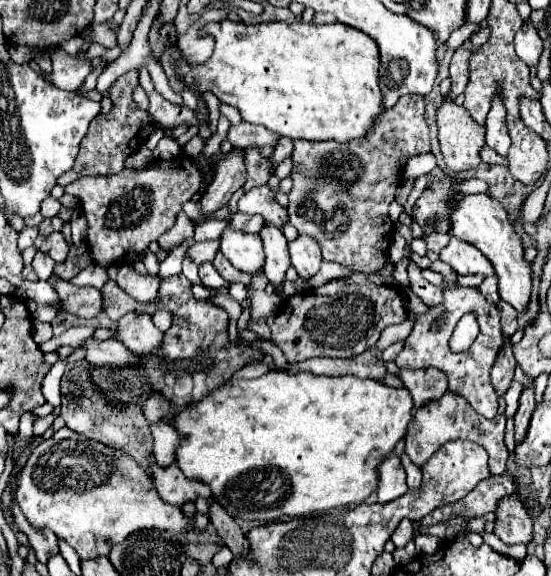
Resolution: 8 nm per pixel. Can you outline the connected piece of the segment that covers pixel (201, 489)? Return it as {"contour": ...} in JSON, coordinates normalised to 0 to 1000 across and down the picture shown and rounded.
{"contour":[[[274,793],[274,814],[281,825],[285,856],[299,873],[332,880],[339,870],[354,870],[358,863],[372,863],[372,866],[383,863],[383,849],[372,839],[343,835],[318,804],[303,814],[292,814],[281,804],[281,793]]]}

